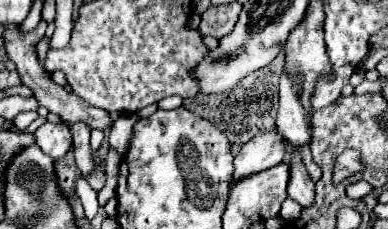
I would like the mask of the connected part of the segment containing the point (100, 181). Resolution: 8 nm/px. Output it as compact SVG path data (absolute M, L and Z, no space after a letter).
M93 152L93 156L95 156L95 172L91 172L91 176L85 176L85 180L91 184L91 188L95 190L95 192L99 192L103 186L105 186L105 172L101 170L101 156L99 156L99 152Z

